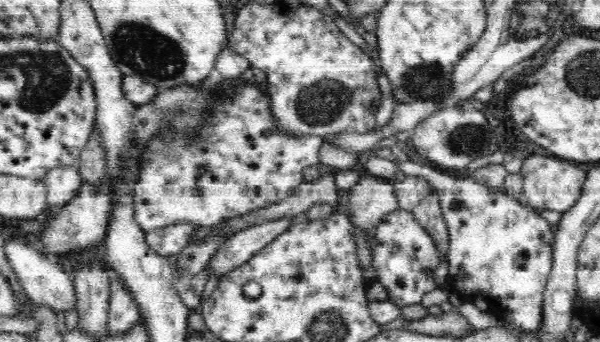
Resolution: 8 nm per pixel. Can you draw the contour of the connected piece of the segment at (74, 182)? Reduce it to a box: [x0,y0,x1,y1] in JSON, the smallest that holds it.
[43,166,83,208]

